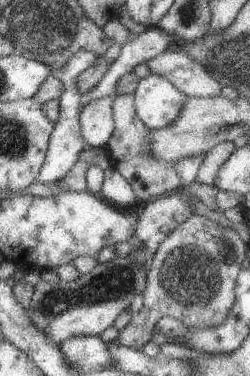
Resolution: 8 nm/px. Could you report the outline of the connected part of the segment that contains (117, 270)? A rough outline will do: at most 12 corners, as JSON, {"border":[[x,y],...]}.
{"border":[[131,257],[39,280],[29,321],[58,346],[98,336],[145,289]]}

